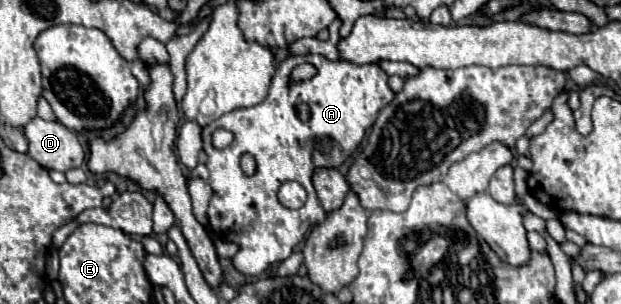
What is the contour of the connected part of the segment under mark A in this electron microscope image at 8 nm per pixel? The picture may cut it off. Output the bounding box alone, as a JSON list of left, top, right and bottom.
[202,53,394,277]

